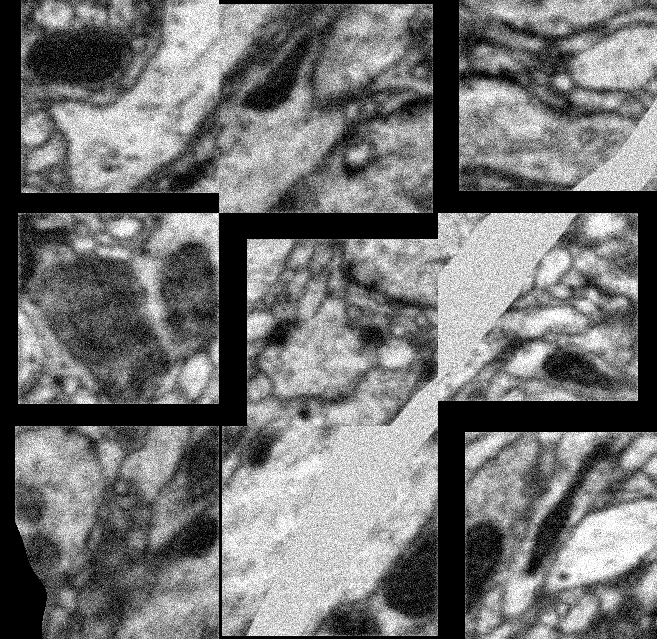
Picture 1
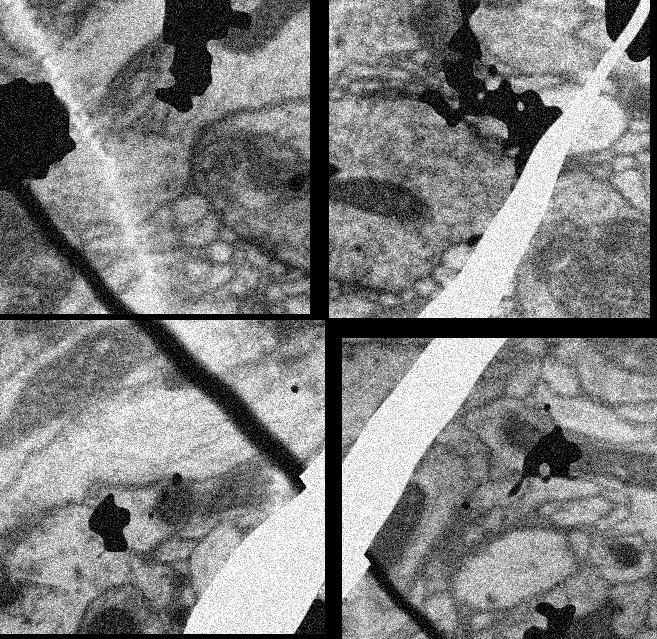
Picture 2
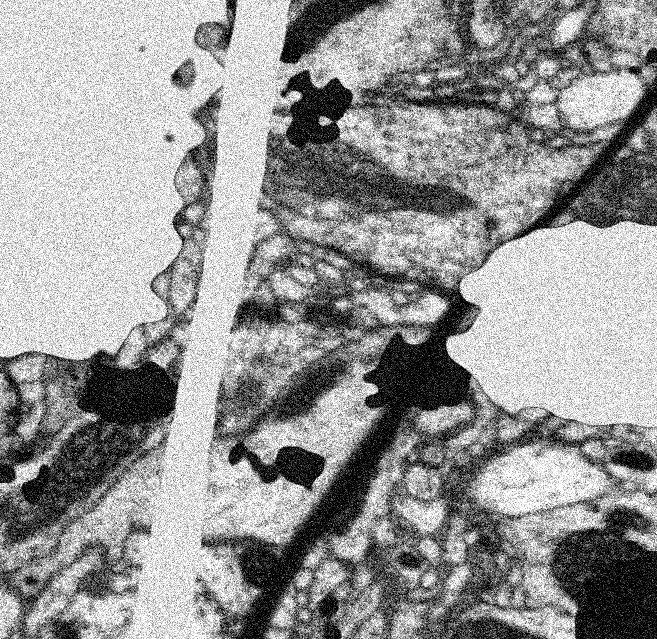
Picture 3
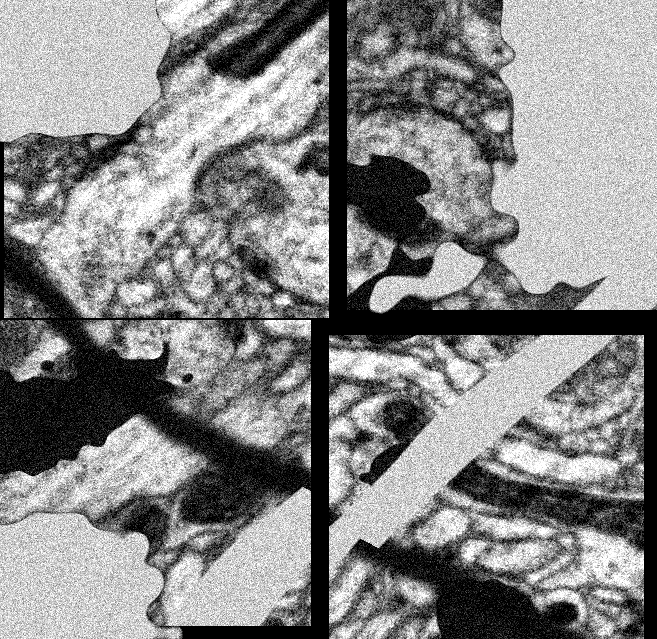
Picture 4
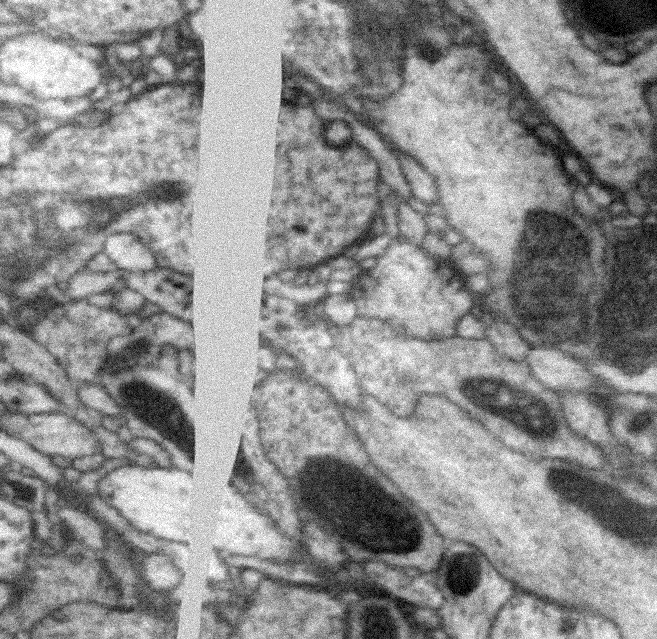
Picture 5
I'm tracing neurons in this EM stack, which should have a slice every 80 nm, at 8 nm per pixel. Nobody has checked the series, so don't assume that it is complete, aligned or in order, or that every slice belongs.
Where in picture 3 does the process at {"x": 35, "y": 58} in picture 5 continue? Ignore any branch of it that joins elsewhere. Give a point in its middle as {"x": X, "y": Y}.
{"x": 593, "y": 101}

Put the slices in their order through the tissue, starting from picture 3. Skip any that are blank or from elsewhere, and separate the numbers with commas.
3, 2, 4, 1, 5

